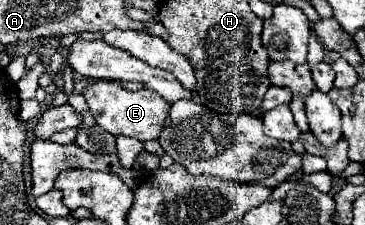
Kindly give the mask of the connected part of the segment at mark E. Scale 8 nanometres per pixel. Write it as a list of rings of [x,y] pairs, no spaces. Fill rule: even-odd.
[[[98,80],[94,84],[88,86],[88,90],[84,92],[84,98],[90,106],[90,112],[94,116],[94,120],[108,130],[110,134],[124,134],[136,140],[156,140],[160,136],[160,132],[164,130],[164,122],[168,118],[170,112],[170,104],[164,102],[164,98],[156,92],[150,90],[138,90],[138,92],[128,92],[124,88],[120,88],[116,82],[106,82],[106,80]]]

